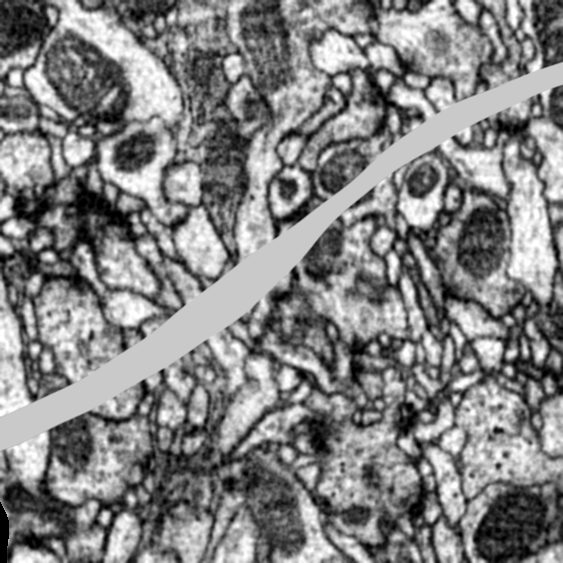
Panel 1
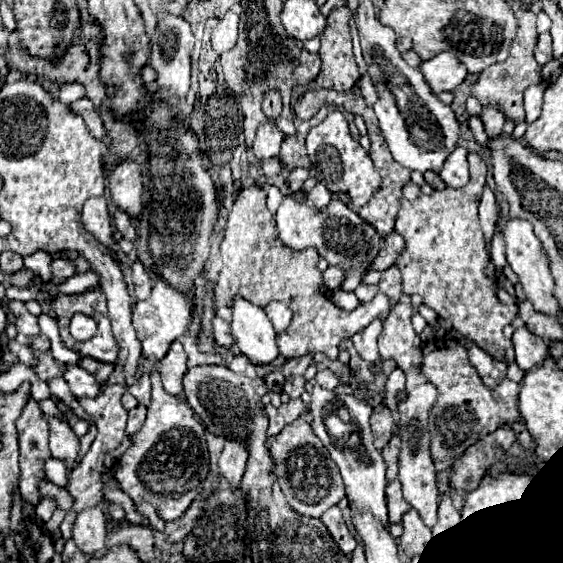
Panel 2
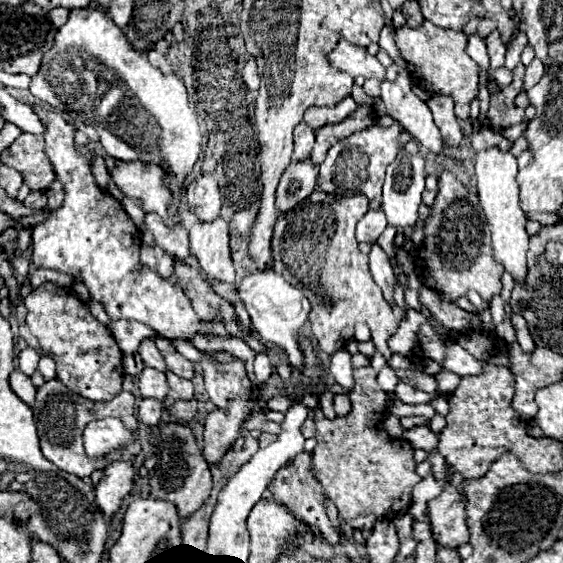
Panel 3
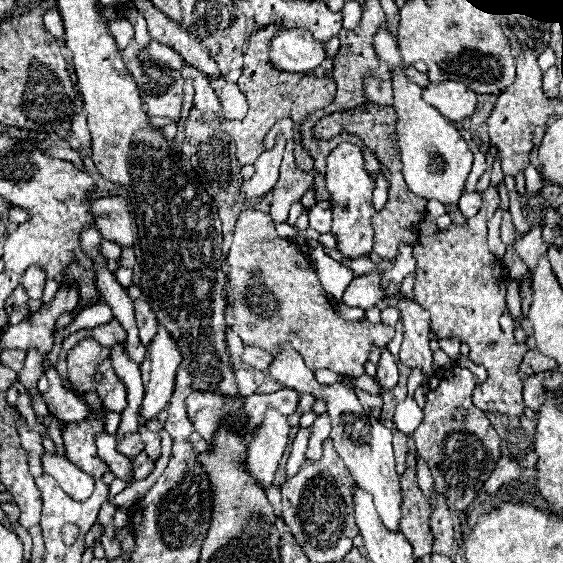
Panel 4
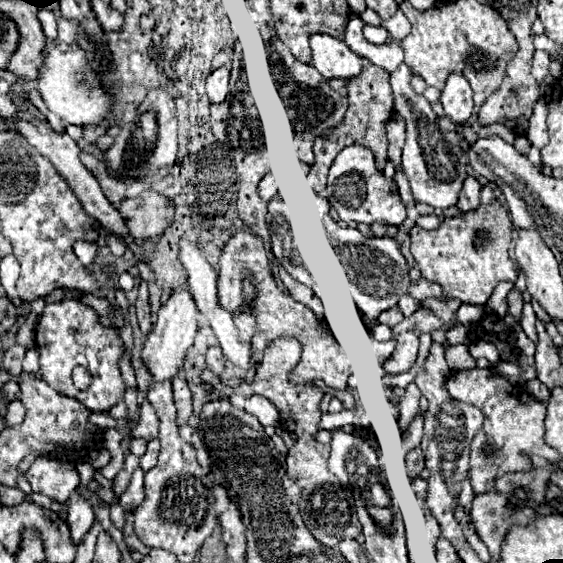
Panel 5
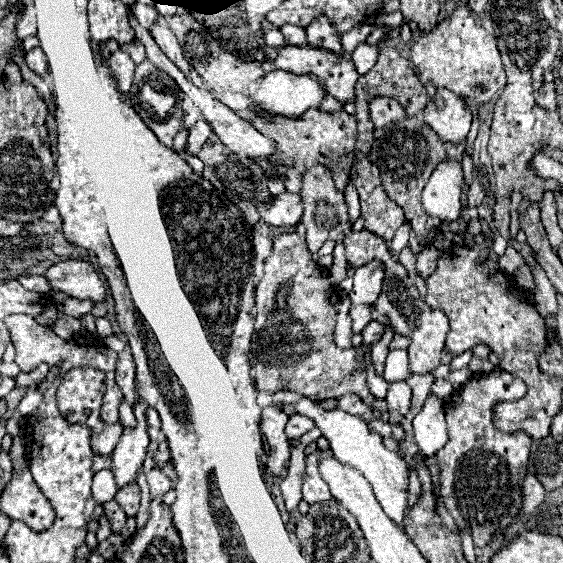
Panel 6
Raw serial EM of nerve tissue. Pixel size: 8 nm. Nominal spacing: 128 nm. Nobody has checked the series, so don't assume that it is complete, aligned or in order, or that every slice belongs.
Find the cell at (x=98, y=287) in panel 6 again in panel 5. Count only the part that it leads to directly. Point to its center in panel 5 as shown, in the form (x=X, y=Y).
(x=148, y=217)

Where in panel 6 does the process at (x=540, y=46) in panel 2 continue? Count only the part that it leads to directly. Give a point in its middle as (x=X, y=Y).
(x=546, y=96)

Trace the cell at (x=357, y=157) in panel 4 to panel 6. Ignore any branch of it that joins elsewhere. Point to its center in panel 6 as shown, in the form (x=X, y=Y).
(x=369, y=279)

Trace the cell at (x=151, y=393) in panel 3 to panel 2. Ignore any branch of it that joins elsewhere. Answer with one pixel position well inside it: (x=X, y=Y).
(x=142, y=391)

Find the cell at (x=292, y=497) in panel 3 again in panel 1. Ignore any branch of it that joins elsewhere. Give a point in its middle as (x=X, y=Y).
(x=355, y=550)

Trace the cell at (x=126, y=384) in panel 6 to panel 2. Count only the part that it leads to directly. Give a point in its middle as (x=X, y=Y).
(x=143, y=286)

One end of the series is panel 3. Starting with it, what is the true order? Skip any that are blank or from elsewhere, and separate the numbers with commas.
3, 1, 5, 2, 4, 6

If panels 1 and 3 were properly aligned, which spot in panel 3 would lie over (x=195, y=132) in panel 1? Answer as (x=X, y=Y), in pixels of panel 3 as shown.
(x=207, y=146)

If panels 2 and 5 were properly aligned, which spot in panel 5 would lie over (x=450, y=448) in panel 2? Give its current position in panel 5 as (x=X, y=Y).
(x=482, y=480)

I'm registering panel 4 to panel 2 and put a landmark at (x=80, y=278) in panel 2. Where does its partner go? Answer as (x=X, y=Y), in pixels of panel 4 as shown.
(x=82, y=326)

